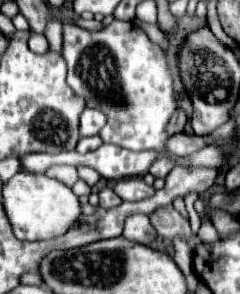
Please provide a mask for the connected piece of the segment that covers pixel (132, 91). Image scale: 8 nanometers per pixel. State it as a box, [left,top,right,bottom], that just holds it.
[63,21,177,179]

